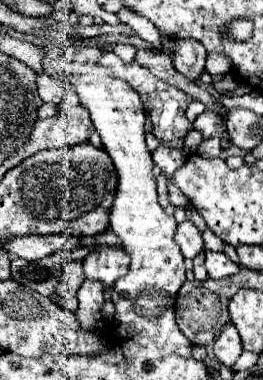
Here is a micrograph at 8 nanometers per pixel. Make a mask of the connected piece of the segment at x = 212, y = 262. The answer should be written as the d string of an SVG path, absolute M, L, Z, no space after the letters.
M206 252L204 266L206 266L210 278L226 278L226 276L232 276L232 274L236 274L240 270L240 266L234 264L222 252Z

